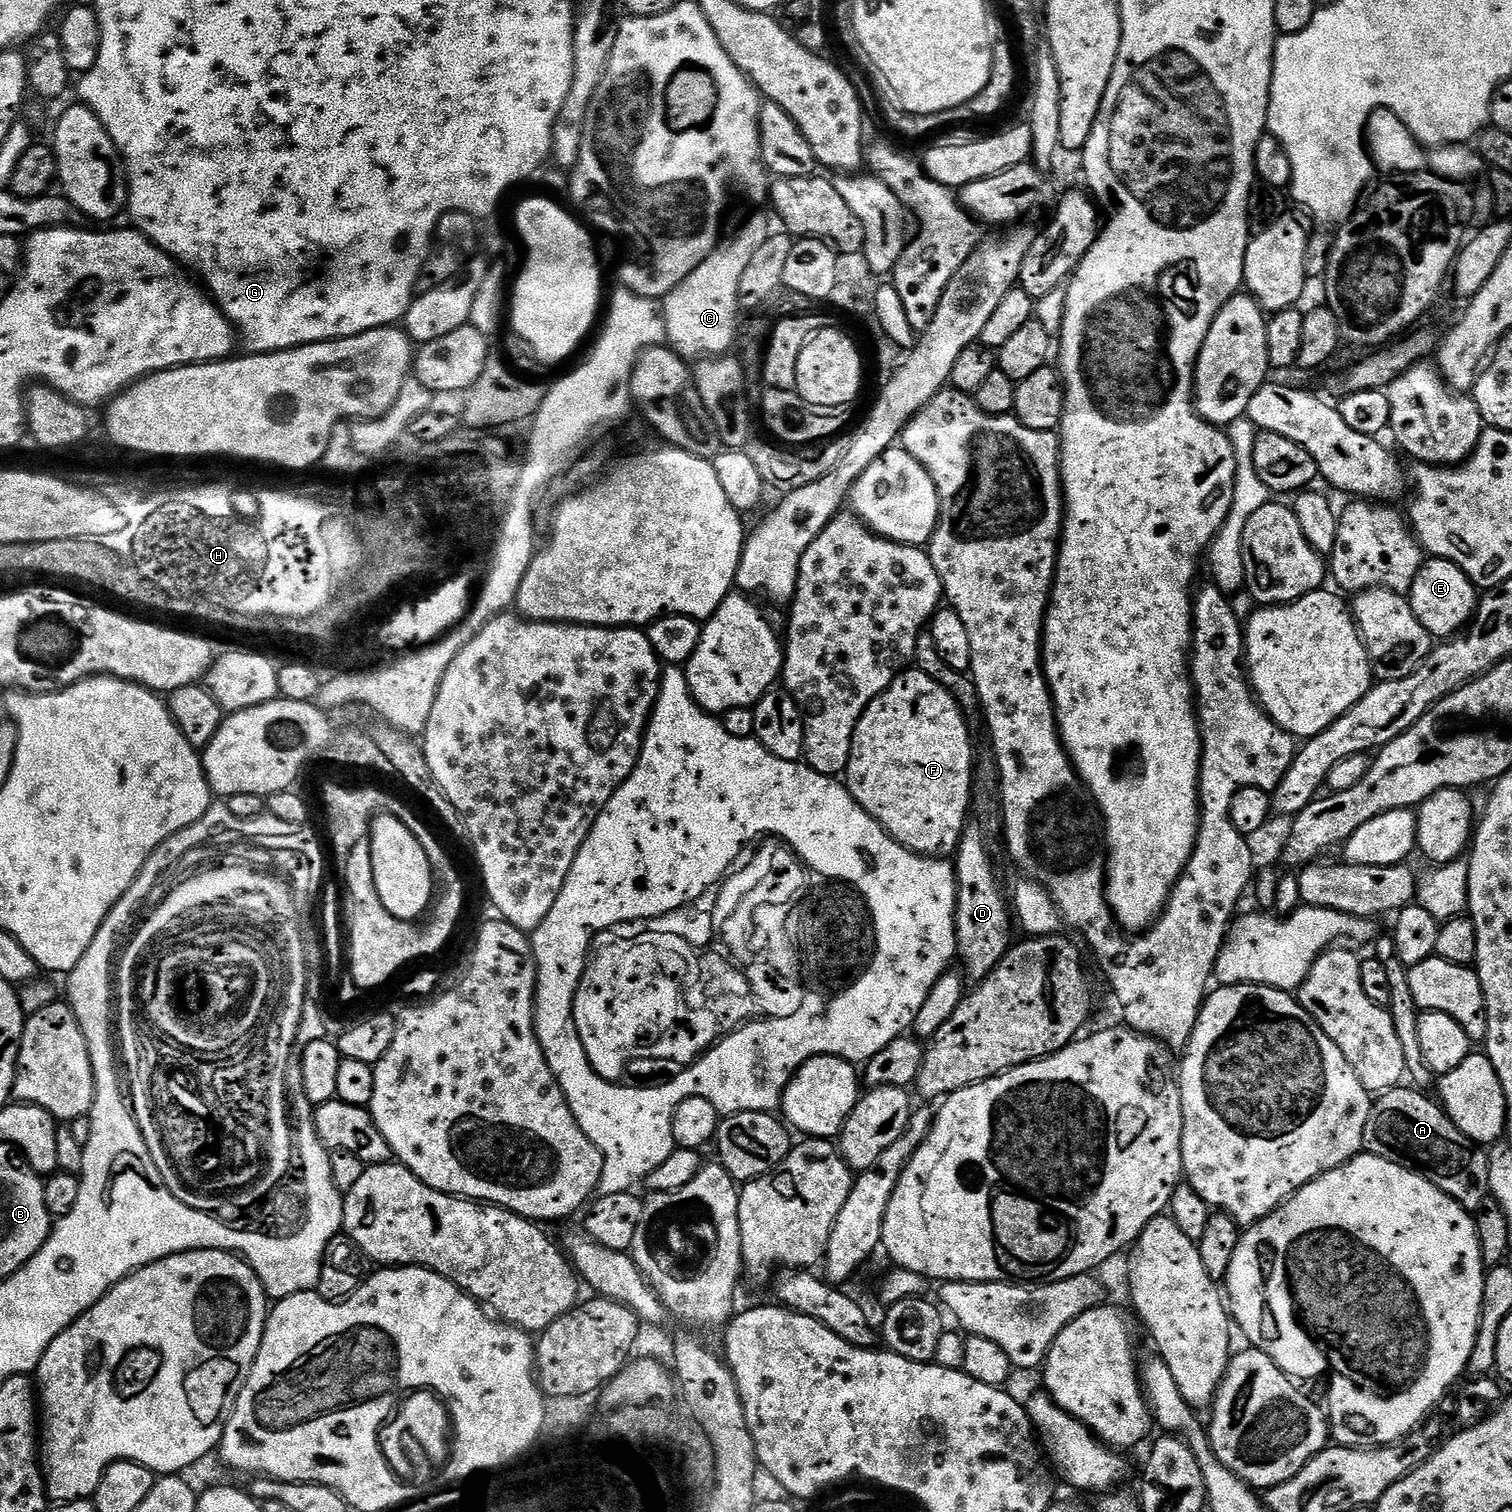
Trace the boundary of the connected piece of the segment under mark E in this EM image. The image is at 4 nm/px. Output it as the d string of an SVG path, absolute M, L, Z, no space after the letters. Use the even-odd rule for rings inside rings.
M1425 559L1424 564L1418 570L1418 576L1414 578L1414 586L1406 595L1408 605L1414 610L1414 618L1418 618L1418 622L1422 622L1422 626L1426 626L1426 630L1433 638L1451 638L1463 633L1476 614L1477 587L1458 565L1449 560Z

